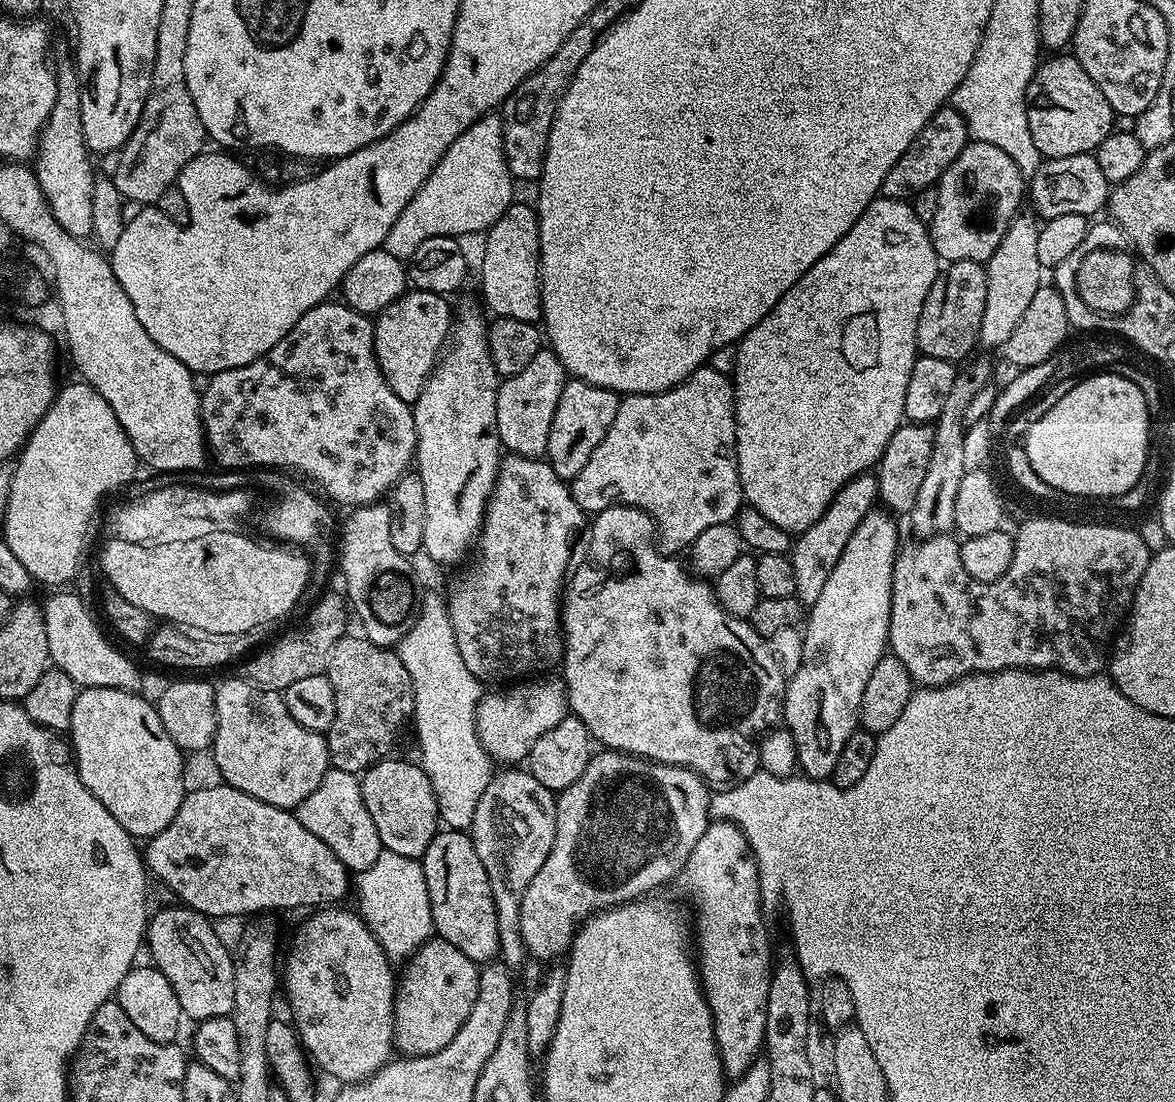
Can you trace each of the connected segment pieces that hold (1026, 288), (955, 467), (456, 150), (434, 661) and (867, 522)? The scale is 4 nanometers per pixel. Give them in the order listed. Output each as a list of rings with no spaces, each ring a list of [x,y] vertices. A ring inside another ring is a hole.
[[[1021,211],[1013,218],[998,250],[994,250],[994,254],[986,261],[988,273],[986,310],[982,314],[979,343],[985,344],[988,348],[1003,349],[1006,338],[1014,334],[1014,326],[1022,322],[1022,314],[1026,314],[1026,306],[1030,306],[1034,294],[1042,287],[1042,280],[1040,280],[1042,269],[1038,262],[1040,224],[1037,217],[1031,211],[1028,211],[1029,213],[1027,211]]]
[[[978,356],[969,359],[963,365],[965,368],[957,371],[954,386],[950,386],[950,394],[946,394],[946,406],[942,406],[942,414],[932,428],[934,446],[930,450],[930,466],[926,466],[926,478],[922,478],[922,487],[918,490],[918,498],[914,498],[910,513],[912,528],[920,538],[942,536],[951,533],[956,526],[954,501],[958,498],[958,486],[966,471],[964,411],[970,402],[974,402],[974,394],[978,394],[978,390],[989,387],[991,380],[988,379],[992,376],[991,358]]]
[[[489,114],[471,124],[442,154],[426,182],[414,198],[398,214],[398,222],[390,226],[390,234],[383,248],[399,260],[407,261],[426,242],[435,236],[465,238],[471,232],[487,233],[504,211],[514,203],[512,196],[514,177],[506,166],[504,157],[504,126],[501,117]]]
[[[423,626],[417,627],[414,635],[404,637],[399,653],[406,670],[410,670],[412,685],[416,687],[414,725],[420,739],[418,763],[430,778],[440,820],[448,823],[445,825],[452,830],[471,829],[478,798],[482,798],[494,775],[494,761],[476,733],[476,705],[480,702],[481,681],[466,670],[466,662],[462,662],[462,654],[447,627],[436,628],[432,633]]]
[[[884,510],[870,511],[862,518],[858,530],[850,534],[850,542],[846,542],[842,558],[838,558],[834,570],[828,572],[826,586],[822,586],[822,594],[818,594],[818,602],[811,605],[803,625],[804,649],[800,652],[800,665],[796,673],[793,676],[791,673],[784,689],[782,720],[796,743],[799,771],[809,780],[831,777],[838,762],[838,754],[842,754],[842,746],[846,746],[846,738],[857,731],[860,723],[862,693],[866,690],[866,682],[888,648],[892,579],[896,558],[902,548],[900,532],[891,519],[895,520]]]

